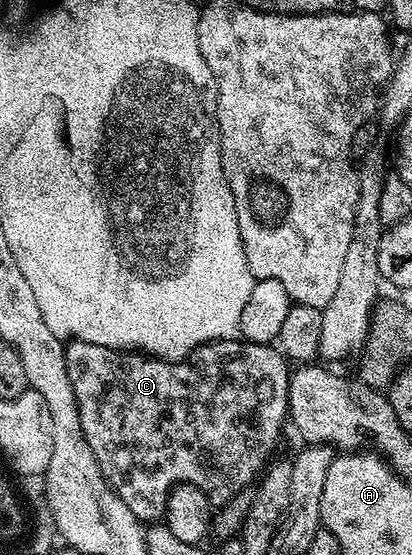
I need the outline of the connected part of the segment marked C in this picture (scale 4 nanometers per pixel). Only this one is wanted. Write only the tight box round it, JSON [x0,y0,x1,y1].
[63,337,289,521]

